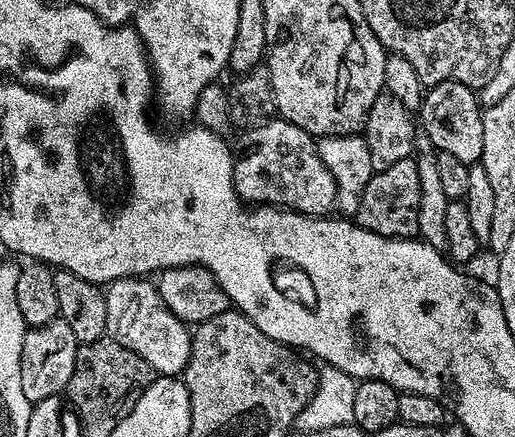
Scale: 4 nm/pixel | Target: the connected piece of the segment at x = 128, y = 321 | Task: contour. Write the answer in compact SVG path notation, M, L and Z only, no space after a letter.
M148 278L116 279L105 291L107 301L108 338L119 341L127 349L139 353L152 365L158 376L177 377L184 372L191 353L191 331L186 324L167 309L163 297Z

